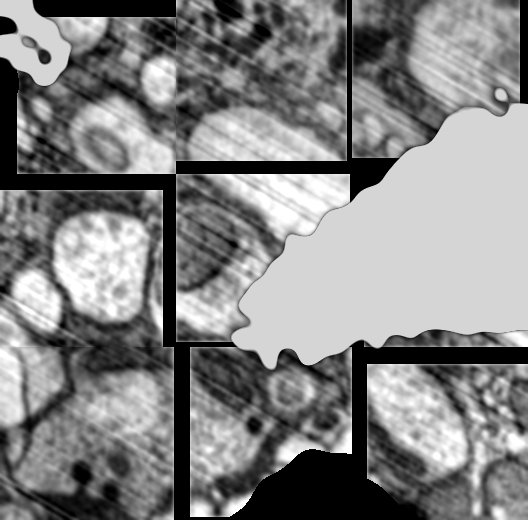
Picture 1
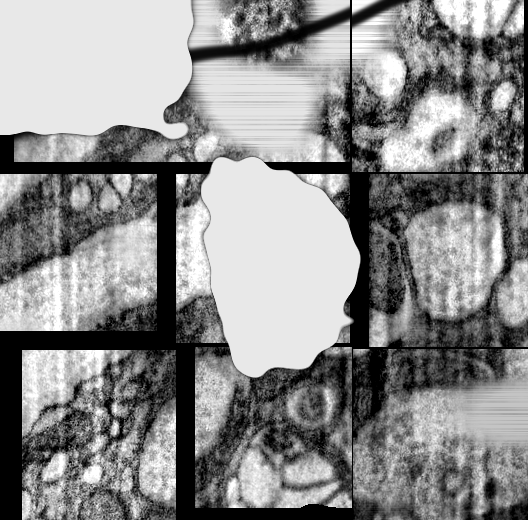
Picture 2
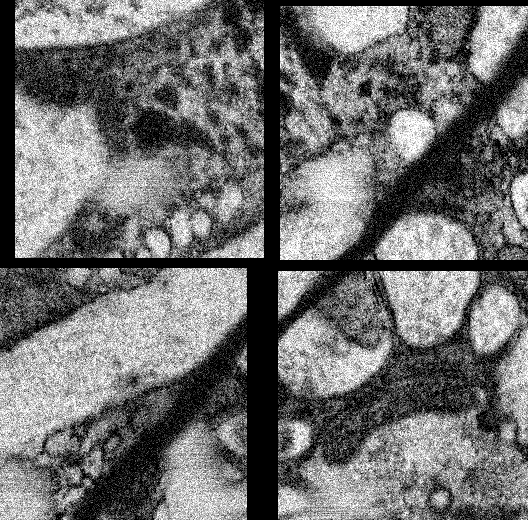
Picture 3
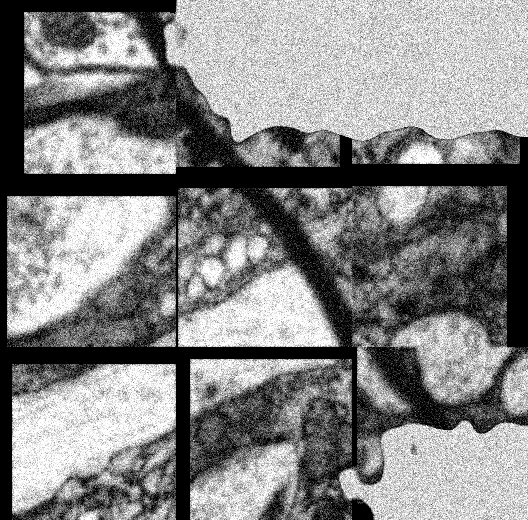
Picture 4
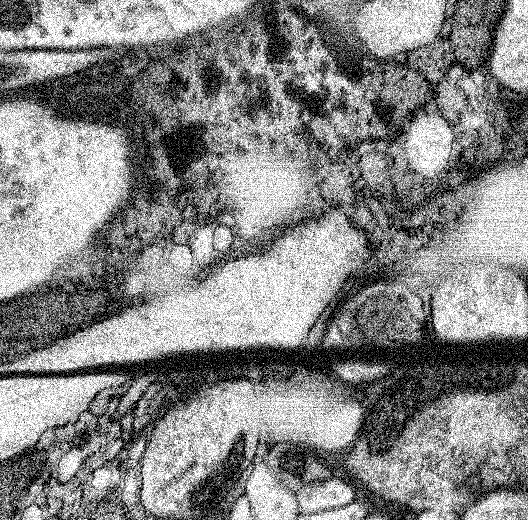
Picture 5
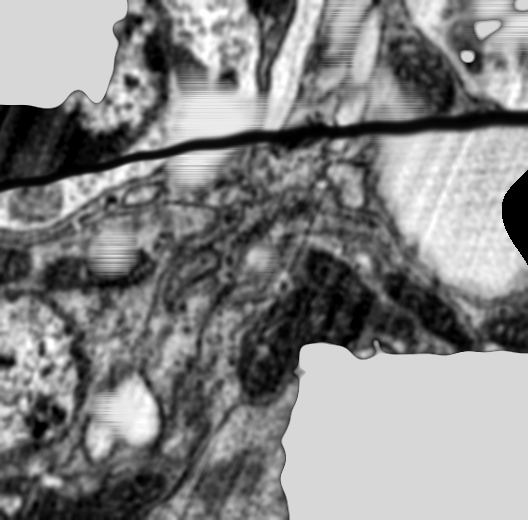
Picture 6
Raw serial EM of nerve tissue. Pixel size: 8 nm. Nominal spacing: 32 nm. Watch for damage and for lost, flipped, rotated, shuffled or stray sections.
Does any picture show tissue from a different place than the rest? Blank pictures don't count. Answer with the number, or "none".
6

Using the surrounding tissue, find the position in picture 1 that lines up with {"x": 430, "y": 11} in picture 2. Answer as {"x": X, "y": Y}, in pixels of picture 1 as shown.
{"x": 112, "y": 24}

